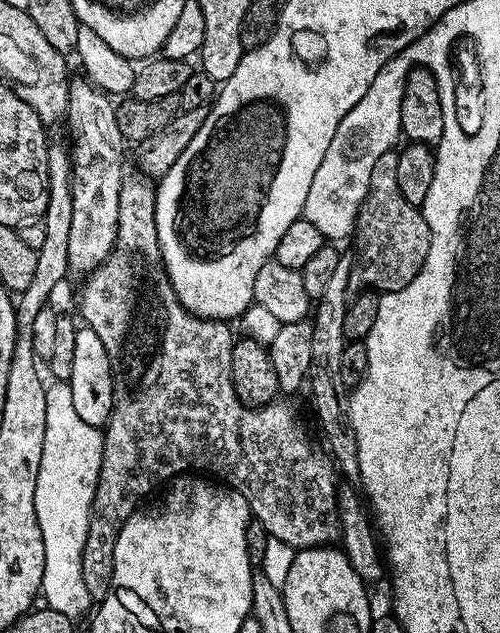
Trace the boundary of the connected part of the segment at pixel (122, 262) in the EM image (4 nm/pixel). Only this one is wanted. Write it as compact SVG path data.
M141 172L123 173L122 187L120 188L120 214L118 227L116 228L116 240L112 252L96 269L85 275L82 291L78 294L78 310L82 313L82 322L104 344L104 352L108 352L108 360L112 368L112 412L104 427L102 436L102 463L100 464L100 476L96 484L96 496L92 500L92 512L88 520L88 536L84 539L84 556L80 556L80 569L84 575L84 584L88 588L88 596L91 603L103 602L112 588L112 572L116 568L116 540L120 540L120 528L124 528L127 520L139 509L141 500L145 494L150 494L158 485L161 487L167 480L175 476L185 475L187 472L205 472L213 476L219 483L228 485L244 500L248 500L250 513L257 521L266 525L267 535L276 540L284 540L284 544L293 546L295 551L307 550L309 546L329 546L339 541L338 533L338 491L339 483L334 483L336 466L331 455L321 445L314 446L306 426L298 422L294 410L283 400L269 402L267 406L245 406L236 396L230 369L232 368L232 348L234 347L235 335L230 335L230 330L225 321L216 318L201 318L192 312L188 312L176 296L172 284L166 275L166 269L162 263L160 244L156 236L156 200L154 199L155 183Z

